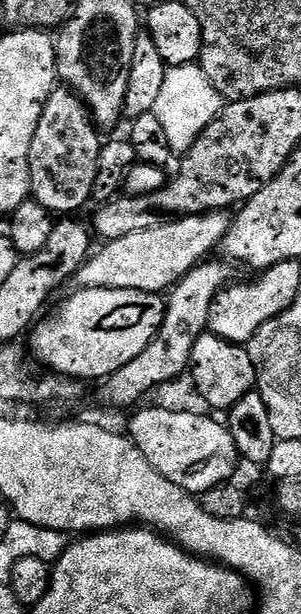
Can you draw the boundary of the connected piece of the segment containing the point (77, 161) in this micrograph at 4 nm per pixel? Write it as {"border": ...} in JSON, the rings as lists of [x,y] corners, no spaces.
{"border":[[[65,87],[54,88],[44,115],[40,115],[40,127],[36,127],[30,152],[30,192],[45,209],[74,215],[77,209],[85,207],[86,200],[94,197],[94,176],[104,144],[97,132],[90,108],[77,93]]]}

